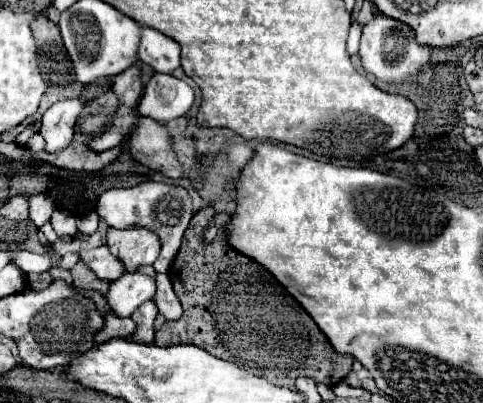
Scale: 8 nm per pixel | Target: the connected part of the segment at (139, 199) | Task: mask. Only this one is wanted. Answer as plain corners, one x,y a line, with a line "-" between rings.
143,182
133,188
111,188
99,196
97,214
111,226
111,228
129,228
129,226
145,226
157,232
161,238
161,254
155,260
153,268
157,272
167,272
177,248
181,246
181,238
189,228
193,218
193,200
183,186
165,184
165,182

